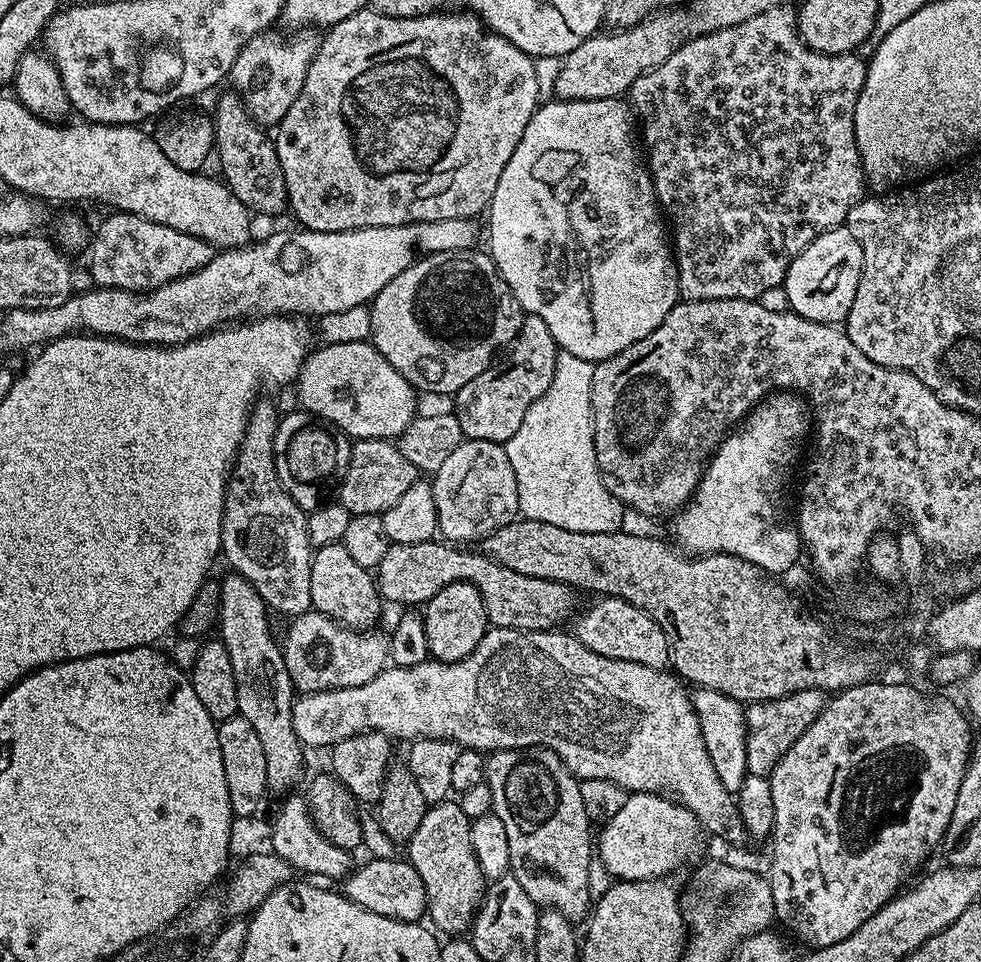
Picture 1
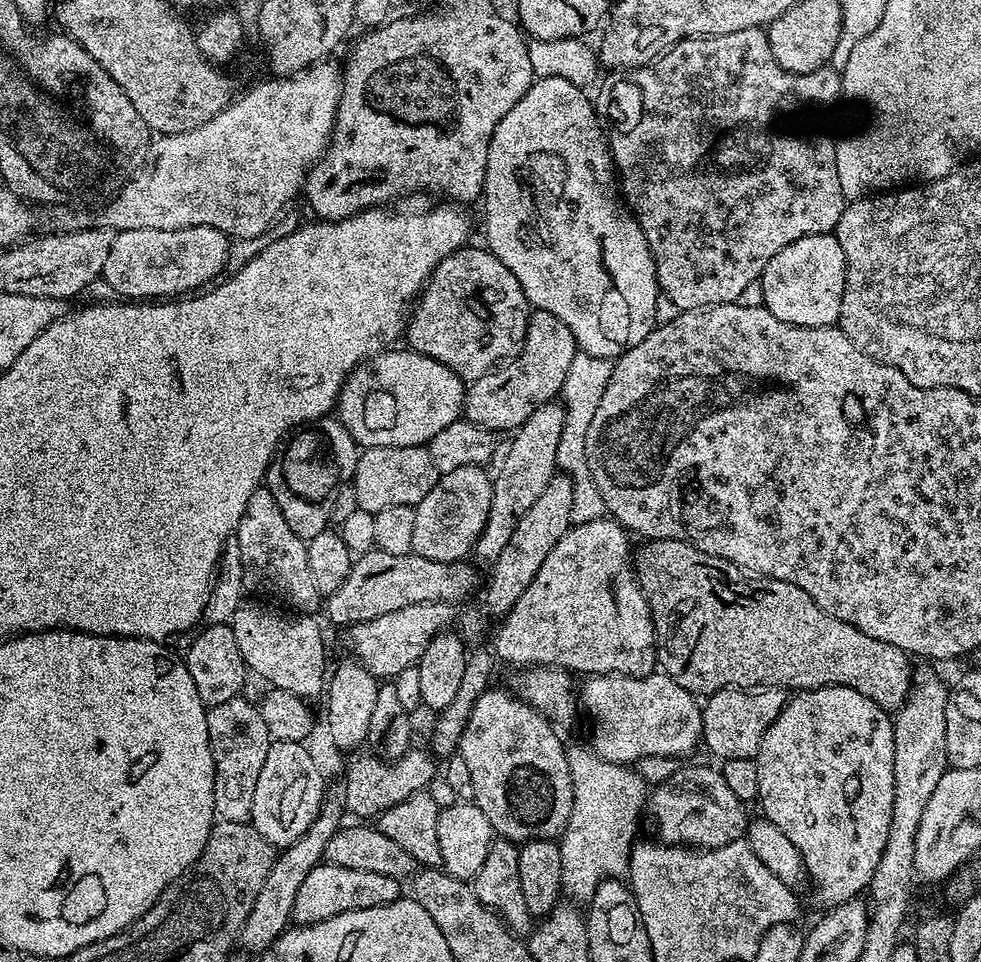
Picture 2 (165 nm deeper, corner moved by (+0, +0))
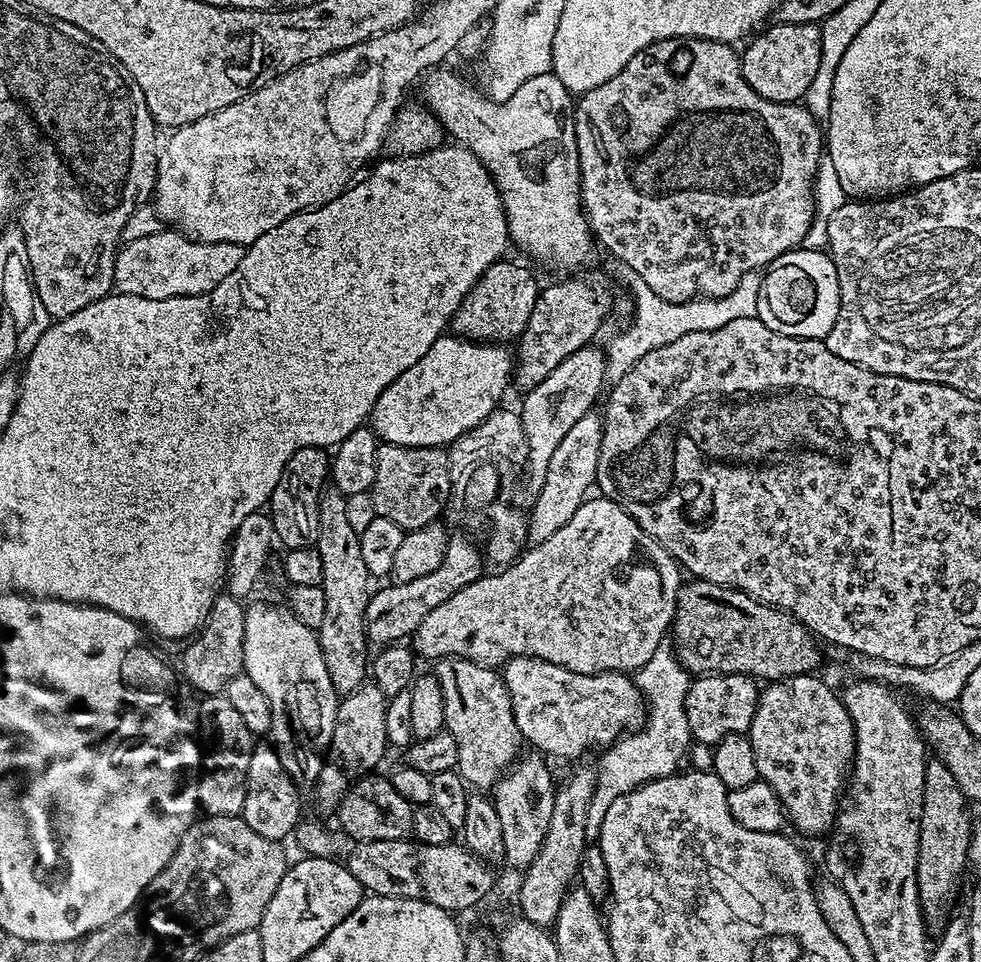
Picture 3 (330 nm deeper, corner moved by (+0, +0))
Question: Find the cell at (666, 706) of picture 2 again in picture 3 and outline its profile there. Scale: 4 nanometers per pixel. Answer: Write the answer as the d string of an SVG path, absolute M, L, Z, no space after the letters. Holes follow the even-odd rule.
M516 656L503 665L504 685L510 694L514 720L525 741L541 754L552 756L580 756L595 744L609 746L629 730L636 730L645 723L645 696L631 675L623 672L595 672L578 674L557 664L533 656Z

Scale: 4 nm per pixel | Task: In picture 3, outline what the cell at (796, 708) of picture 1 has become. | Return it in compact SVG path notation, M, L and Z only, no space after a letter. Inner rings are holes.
M700 674L691 681L686 694L685 708L692 732L692 739L698 745L715 746L726 734L747 733L756 713L756 703L760 701L761 689L751 676L734 674Z

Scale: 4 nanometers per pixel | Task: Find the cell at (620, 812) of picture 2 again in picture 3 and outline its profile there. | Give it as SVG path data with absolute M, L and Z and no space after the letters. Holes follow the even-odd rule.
M667 641L660 643L657 650L654 650L653 657L634 674L634 679L647 702L645 723L639 730L625 733L614 741L603 751L605 753L601 756L599 762L596 762L595 792L586 814L586 834L590 840L599 837L602 821L606 818L606 813L610 810L610 805L615 799L620 798L622 794L629 793L630 790L634 790L648 781L675 775L681 767L679 764L683 760L689 746L692 746L692 732L689 730L685 708L686 694L689 692L692 678L681 666L673 645Z

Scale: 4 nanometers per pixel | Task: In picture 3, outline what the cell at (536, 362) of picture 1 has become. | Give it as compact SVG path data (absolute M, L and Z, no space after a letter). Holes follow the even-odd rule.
M572 274L567 278L560 278L557 284L544 284L540 289L540 295L534 302L534 314L530 314L530 322L526 322L526 330L518 338L518 345L514 354L514 384L520 390L527 390L538 386L550 370L554 370L574 350L582 350L593 343L596 331L600 328L600 323L604 320L604 315L608 312L608 307L612 304L612 292L596 276L584 276L588 274Z

